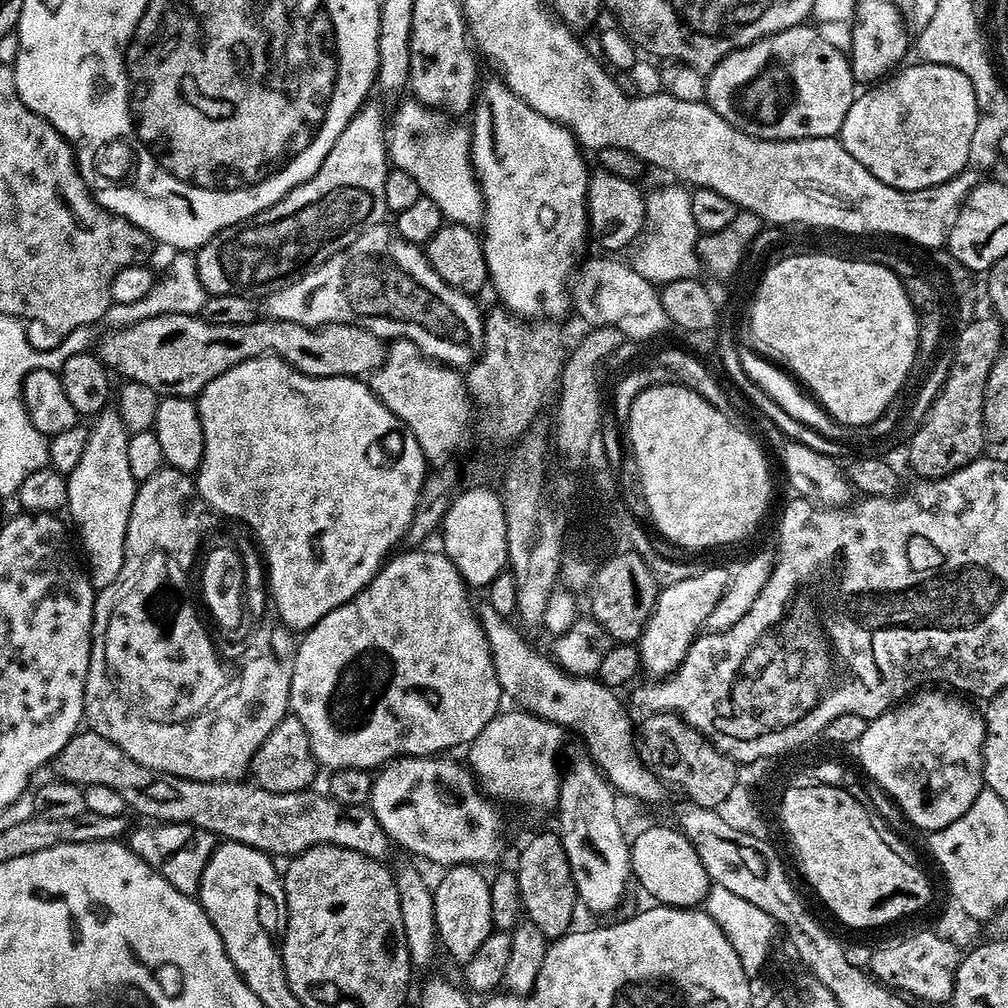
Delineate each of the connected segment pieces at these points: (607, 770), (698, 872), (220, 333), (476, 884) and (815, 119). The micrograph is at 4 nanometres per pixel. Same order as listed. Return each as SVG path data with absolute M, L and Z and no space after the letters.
M487 602L479 605L478 615L482 630L486 634L486 642L490 646L494 674L498 674L501 693L507 699L509 696L516 703L513 705L519 706L523 711L531 712L533 716L541 716L543 720L552 720L565 730L577 728L581 738L584 739L585 746L588 747L585 748L587 755L592 757L593 762L600 767L604 777L608 779L608 783L621 797L633 796L644 804L658 803L663 798L664 792L666 793L666 785L646 767L643 758L640 757L634 720L632 724L623 702L616 697L619 696L617 689L607 688L596 676L572 676L569 672L565 672L555 659L547 655L544 657L538 649L531 648L526 638L528 636L515 623L512 625L513 621L509 617L498 614L498 610L494 610Z
M675 827L648 828L640 832L630 844L630 872L653 896L655 903L670 908L694 908L703 905L708 896L710 881L702 858L690 842Z
M162 314L134 322L125 328L113 327L100 340L98 355L102 363L113 373L121 372L125 381L142 382L150 386L161 398L165 396L199 397L204 387L218 374L226 374L234 366L259 356L277 356L302 374L307 376L354 376L367 378L377 372L384 362L386 344L381 337L370 330L353 324L324 324L321 328L307 328L298 322L257 318L249 324L218 326L201 318L199 315Z
M454 864L437 884L434 884L434 914L436 915L436 934L439 943L457 960L460 966L467 964L470 958L486 942L486 938L494 931L492 927L492 911L490 910L489 877L484 877L479 867L470 864Z
M808 27L787 28L781 32L763 36L761 40L747 44L744 48L735 48L729 56L722 58L722 62L715 64L711 72L707 73L706 103L719 116L726 118L726 122L730 122L735 128L746 134L758 137L759 140L809 140L810 138L826 138L827 136L835 137L846 118L846 110L850 110L852 101L857 95L858 85L852 76L852 65L849 57L845 53L839 52L834 46L830 46L830 42L826 42L826 38L822 38L822 34L815 27Z

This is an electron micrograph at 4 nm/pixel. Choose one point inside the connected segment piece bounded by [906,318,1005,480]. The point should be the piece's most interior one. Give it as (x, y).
(951, 435)

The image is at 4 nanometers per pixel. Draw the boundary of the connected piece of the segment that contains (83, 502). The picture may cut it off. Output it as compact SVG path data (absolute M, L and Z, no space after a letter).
M105 410L95 417L84 444L82 458L67 475L67 511L76 524L80 540L87 552L84 558L88 578L97 591L110 586L118 578L125 562L125 534L136 497L138 481L130 473L127 461L129 432L114 410Z

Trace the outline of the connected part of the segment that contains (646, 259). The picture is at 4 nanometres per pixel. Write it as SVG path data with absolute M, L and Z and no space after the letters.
M676 182L671 183L654 189L652 193L650 191L647 193L644 215L649 221L660 221L657 222L653 232L648 230L643 233L639 241L640 249L637 250L636 257L631 257L630 260L632 267L638 274L642 274L642 278L657 286L679 280L691 280L701 271L696 242L702 233L692 217L692 197L687 187Z

